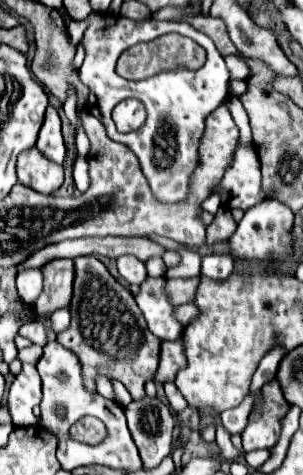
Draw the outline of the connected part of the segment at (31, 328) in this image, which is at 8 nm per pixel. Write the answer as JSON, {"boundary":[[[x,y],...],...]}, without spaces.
{"boundary":[[[36,320],[30,322],[30,324],[24,324],[24,326],[20,328],[20,336],[28,338],[28,340],[40,344],[40,346],[46,344],[46,330],[44,330],[44,326],[42,326],[40,322],[36,322]]]}

